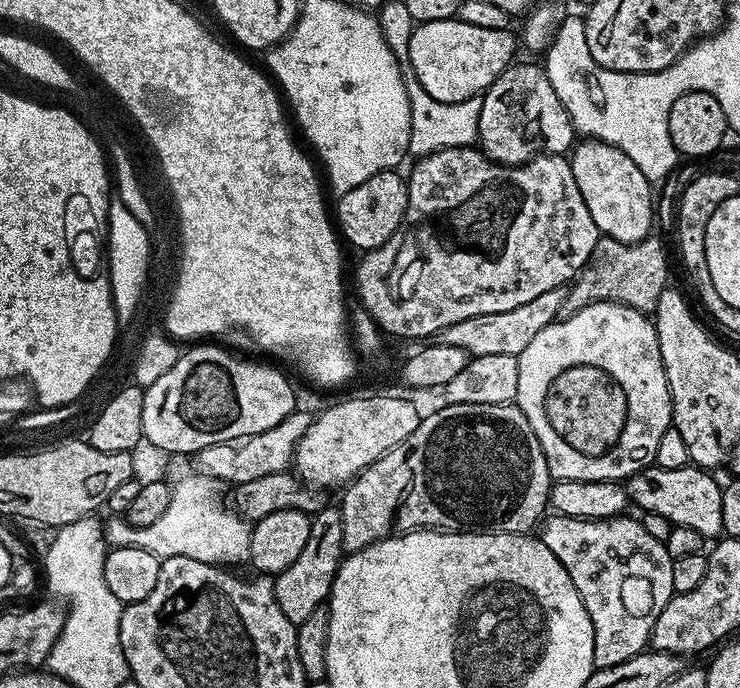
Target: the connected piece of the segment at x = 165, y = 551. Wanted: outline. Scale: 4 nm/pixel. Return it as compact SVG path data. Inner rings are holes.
M203 471L176 472L170 476L172 497L170 506L154 526L142 530L142 546L155 556L185 556L198 562L217 566L232 566L235 560L244 560L250 550L249 521L239 512L226 506L226 500L220 497L222 484L217 477Z

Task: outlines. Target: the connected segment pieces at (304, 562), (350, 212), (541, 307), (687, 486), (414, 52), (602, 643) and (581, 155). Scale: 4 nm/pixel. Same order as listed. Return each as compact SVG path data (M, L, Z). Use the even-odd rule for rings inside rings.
M325 506L312 516L310 538L306 538L306 547L302 554L286 570L275 573L272 589L278 606L282 606L282 614L290 618L292 624L301 624L314 614L327 601L332 592L332 583L336 571L340 569L340 561L345 555L344 527L339 507Z
M399 171L379 172L374 178L366 178L362 186L343 193L334 204L334 220L338 232L345 241L349 240L359 250L381 248L391 236L400 231L408 205L408 185Z
M564 288L546 290L546 294L538 294L538 298L526 302L526 306L514 306L514 310L502 310L502 314L474 314L474 318L466 318L462 322L454 322L454 326L446 326L439 333L439 343L458 346L458 350L466 350L469 357L510 354L519 358L522 350L530 346L530 341L559 317L564 293Z
M649 466L628 477L626 487L629 501L640 507L641 513L662 514L674 526L690 526L705 538L716 538L724 532L722 518L722 484L711 471L689 466L666 470Z
M457 18L416 24L410 38L409 62L425 92L446 105L465 102L487 92L513 63L512 49L514 43L509 39L508 28L486 30Z
M552 514L543 521L538 538L552 551L554 558L562 562L586 606L586 614L590 614L590 622L594 626L593 669L618 666L645 651L652 639L654 622L658 622L658 614L662 614L666 602L670 602L674 595L673 558L666 550L664 541L652 537L646 526L637 517L635 520L632 514L601 520L579 520Z
M584 138L576 149L571 149L570 163L574 182L578 182L578 190L582 194L582 202L586 202L586 210L590 210L590 218L594 218L594 226L605 236L618 242L636 244L645 240L653 231L652 228L652 188L653 185L634 166L634 158L630 158L618 146L610 146L601 140Z

